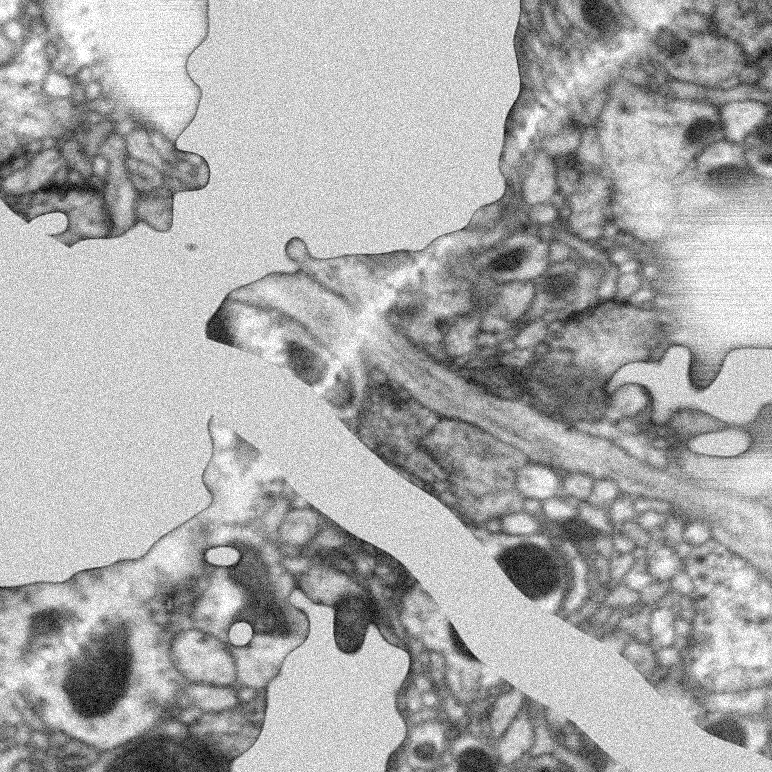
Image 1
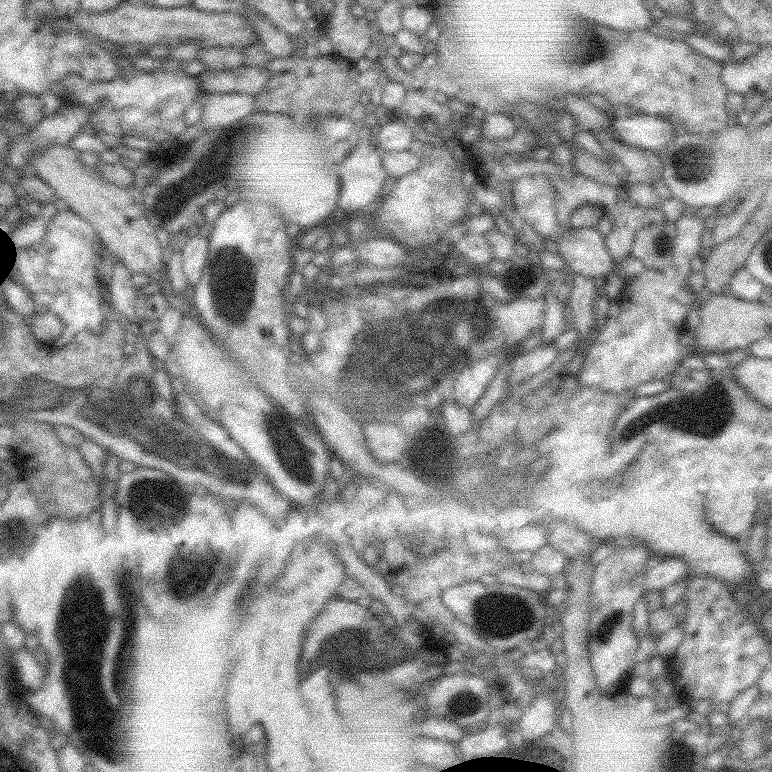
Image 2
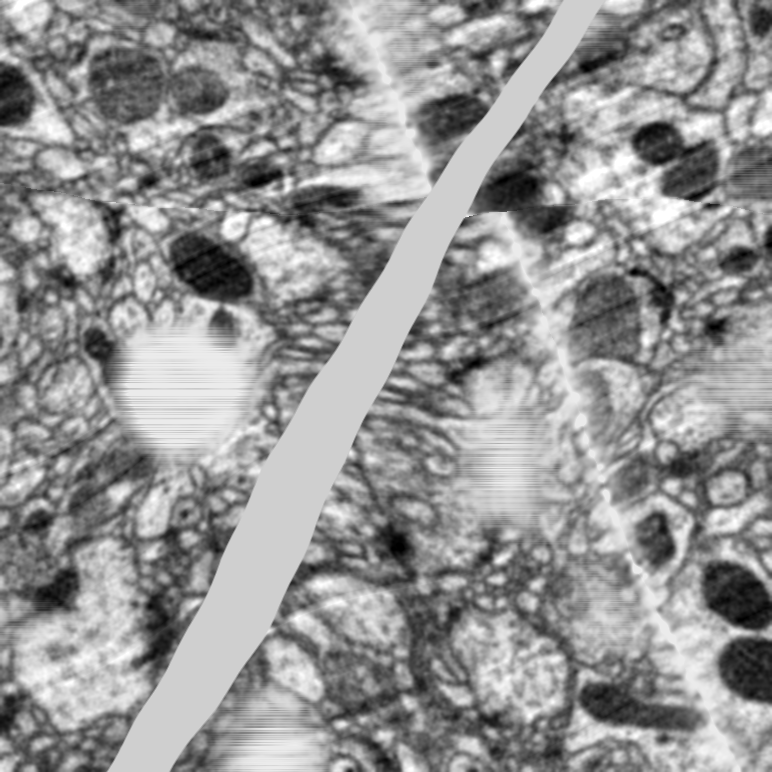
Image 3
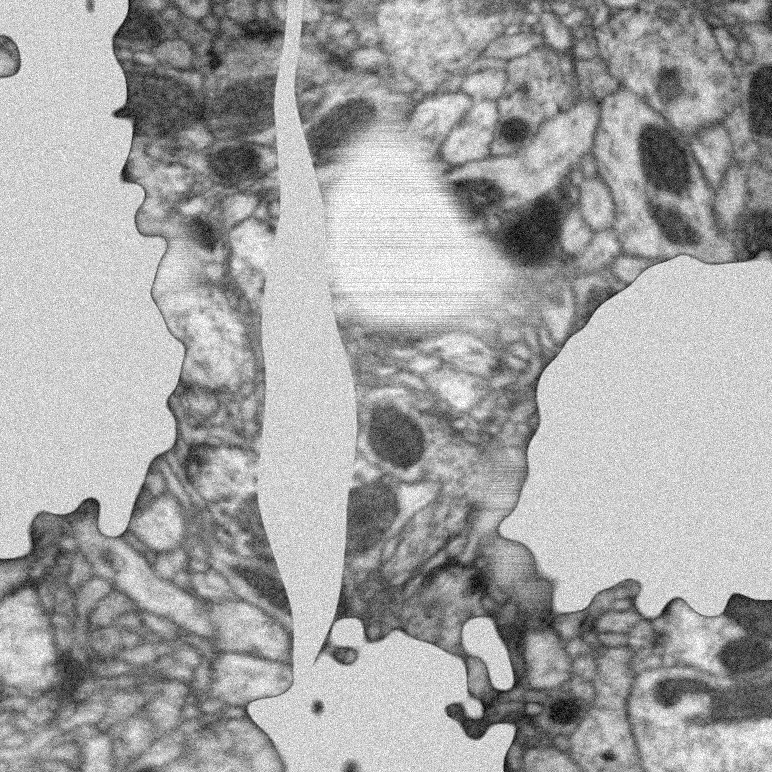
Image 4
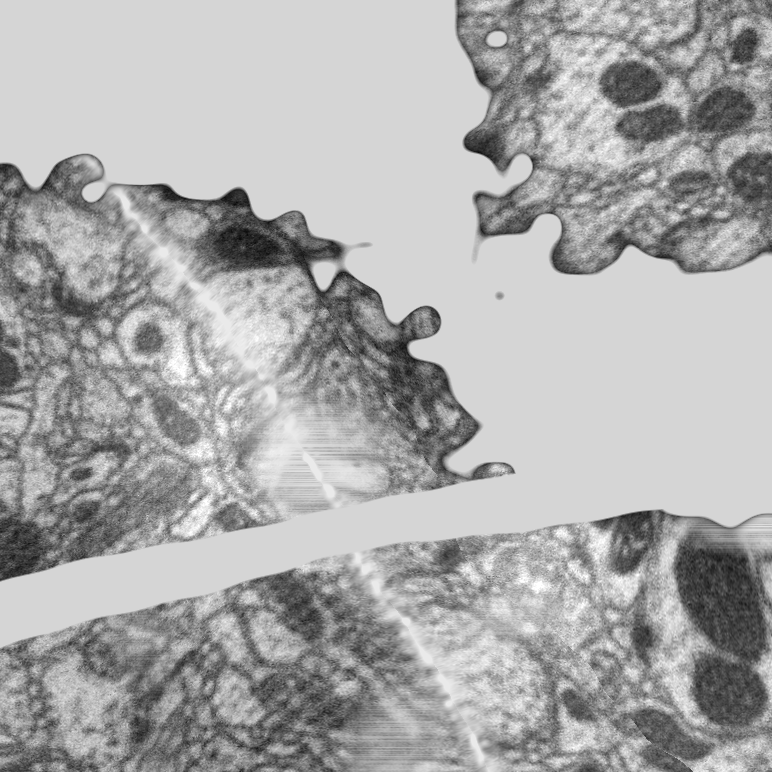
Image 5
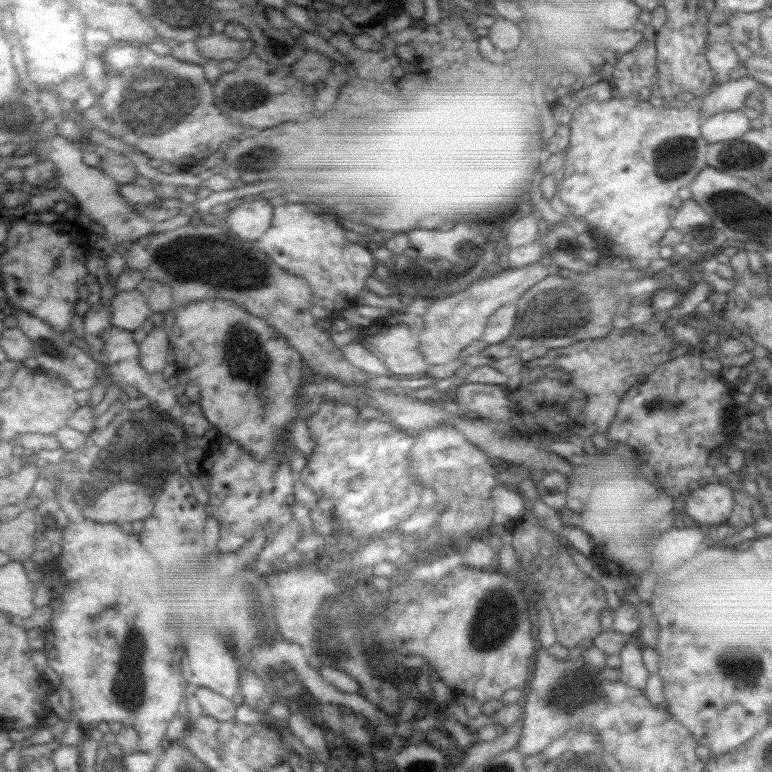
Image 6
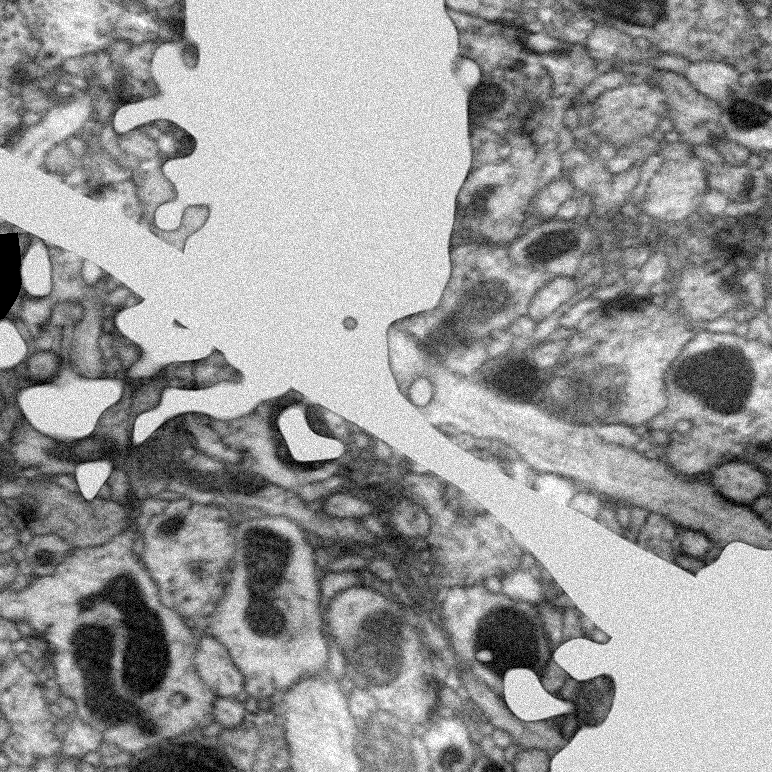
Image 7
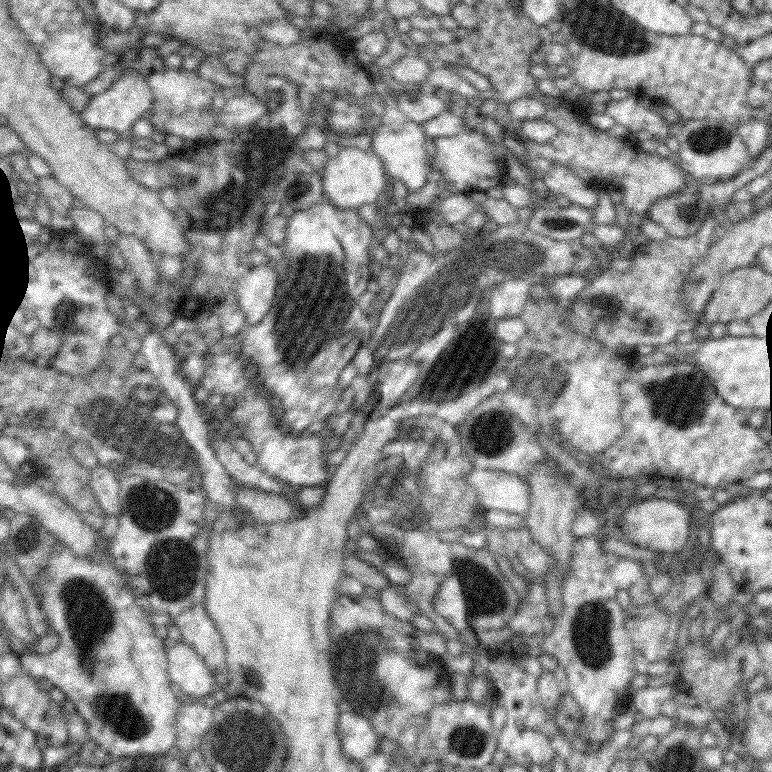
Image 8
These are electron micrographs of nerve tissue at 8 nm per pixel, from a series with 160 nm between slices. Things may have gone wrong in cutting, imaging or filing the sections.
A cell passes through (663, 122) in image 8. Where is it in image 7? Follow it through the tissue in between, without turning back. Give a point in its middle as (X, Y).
(720, 81)

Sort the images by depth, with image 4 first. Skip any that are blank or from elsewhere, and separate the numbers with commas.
4, 5, 3, 6, 1, 7, 2, 8

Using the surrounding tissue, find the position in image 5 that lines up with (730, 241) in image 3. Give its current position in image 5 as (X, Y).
(670, 163)

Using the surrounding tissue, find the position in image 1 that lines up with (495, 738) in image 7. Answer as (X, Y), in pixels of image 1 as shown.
(471, 724)

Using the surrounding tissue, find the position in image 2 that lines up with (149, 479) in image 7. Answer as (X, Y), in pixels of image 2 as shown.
(139, 444)

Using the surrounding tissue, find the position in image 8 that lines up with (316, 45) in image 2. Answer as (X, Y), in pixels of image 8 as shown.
(304, 13)

